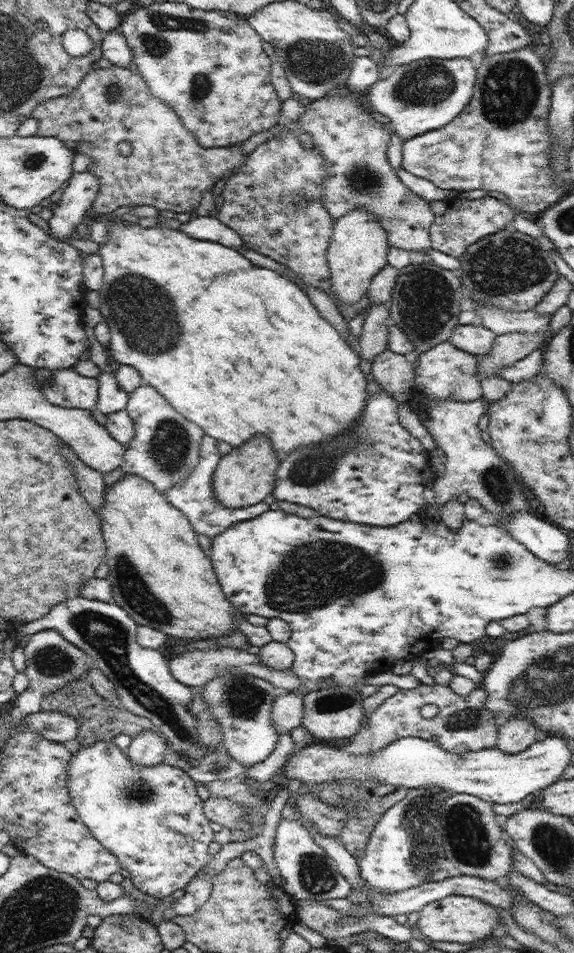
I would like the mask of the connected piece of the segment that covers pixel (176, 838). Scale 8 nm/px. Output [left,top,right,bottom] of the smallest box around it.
[68,740,214,899]

